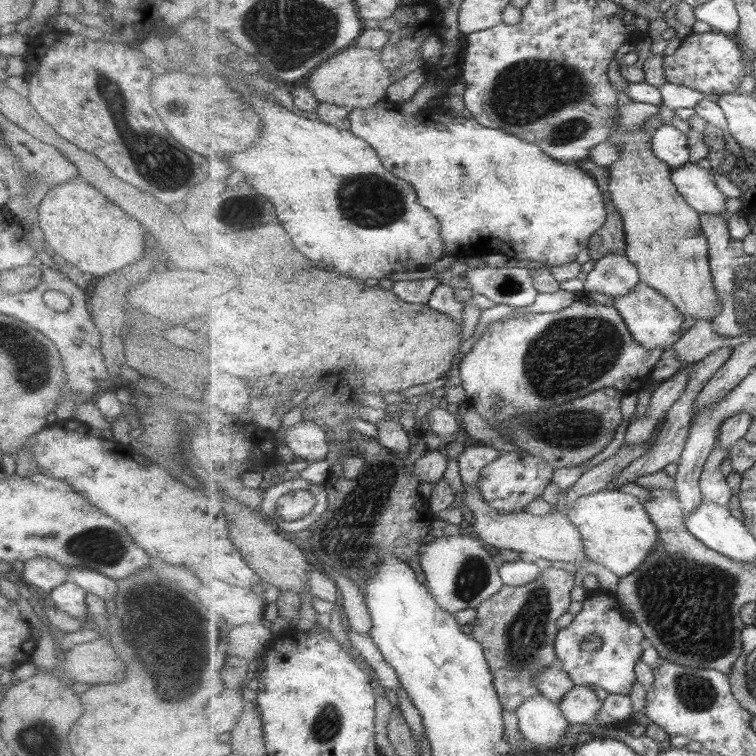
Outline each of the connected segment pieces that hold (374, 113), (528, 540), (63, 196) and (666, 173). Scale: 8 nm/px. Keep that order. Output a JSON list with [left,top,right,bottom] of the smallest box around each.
[[348,100,608,267],[461,483,590,566],[36,177,145,277],[609,101,723,322]]

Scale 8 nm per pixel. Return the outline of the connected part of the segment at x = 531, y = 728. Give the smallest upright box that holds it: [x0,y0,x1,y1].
[517,695,570,749]

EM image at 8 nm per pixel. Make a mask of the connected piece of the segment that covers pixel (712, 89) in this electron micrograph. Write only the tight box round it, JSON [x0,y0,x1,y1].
[663,30,746,96]

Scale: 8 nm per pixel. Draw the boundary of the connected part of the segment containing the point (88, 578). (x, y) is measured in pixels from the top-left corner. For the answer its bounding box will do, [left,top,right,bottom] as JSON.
[67,568,116,601]

